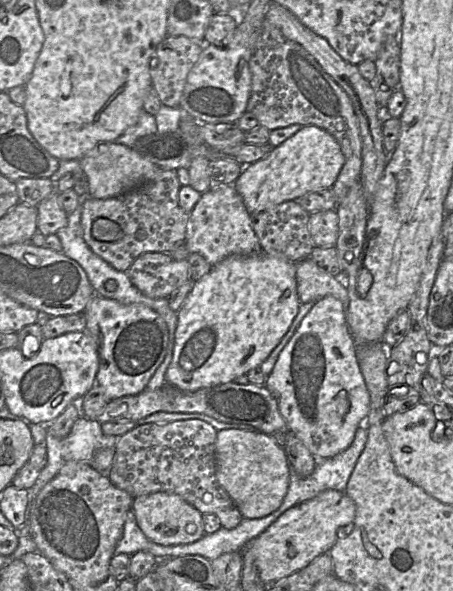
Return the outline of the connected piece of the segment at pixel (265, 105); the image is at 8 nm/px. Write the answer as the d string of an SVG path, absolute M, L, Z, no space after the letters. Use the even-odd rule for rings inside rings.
M267 20L260 29L250 68L252 88L246 111L253 113L261 126L272 131L293 124L315 125L329 132L339 143L345 163L332 190L340 204L352 185L360 180L362 170L362 139L351 99L308 51L285 38Z

